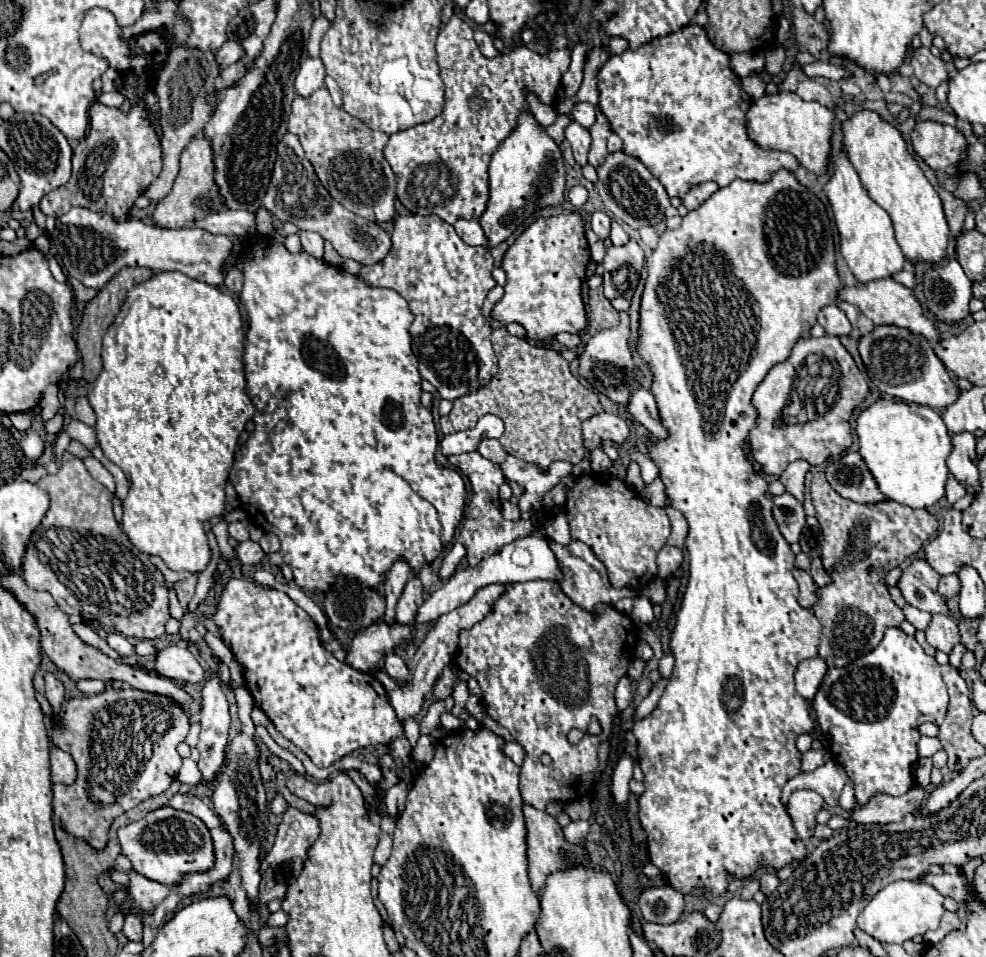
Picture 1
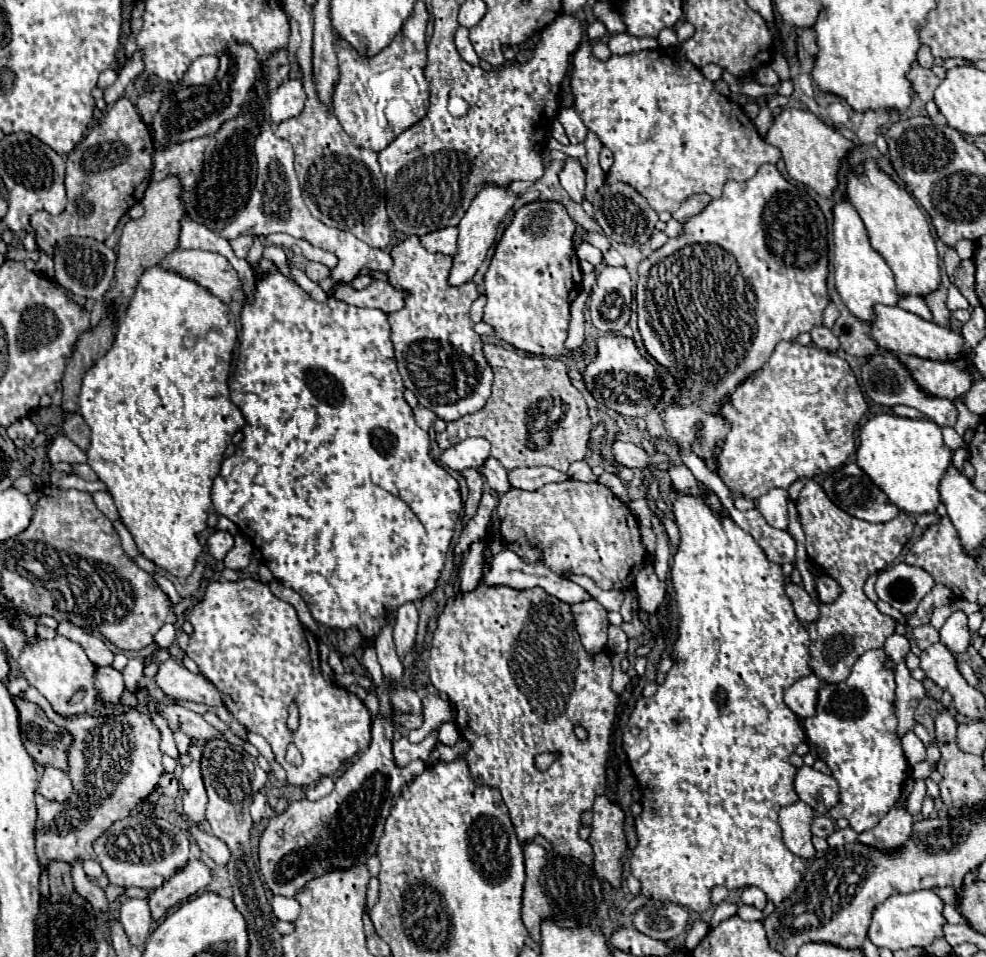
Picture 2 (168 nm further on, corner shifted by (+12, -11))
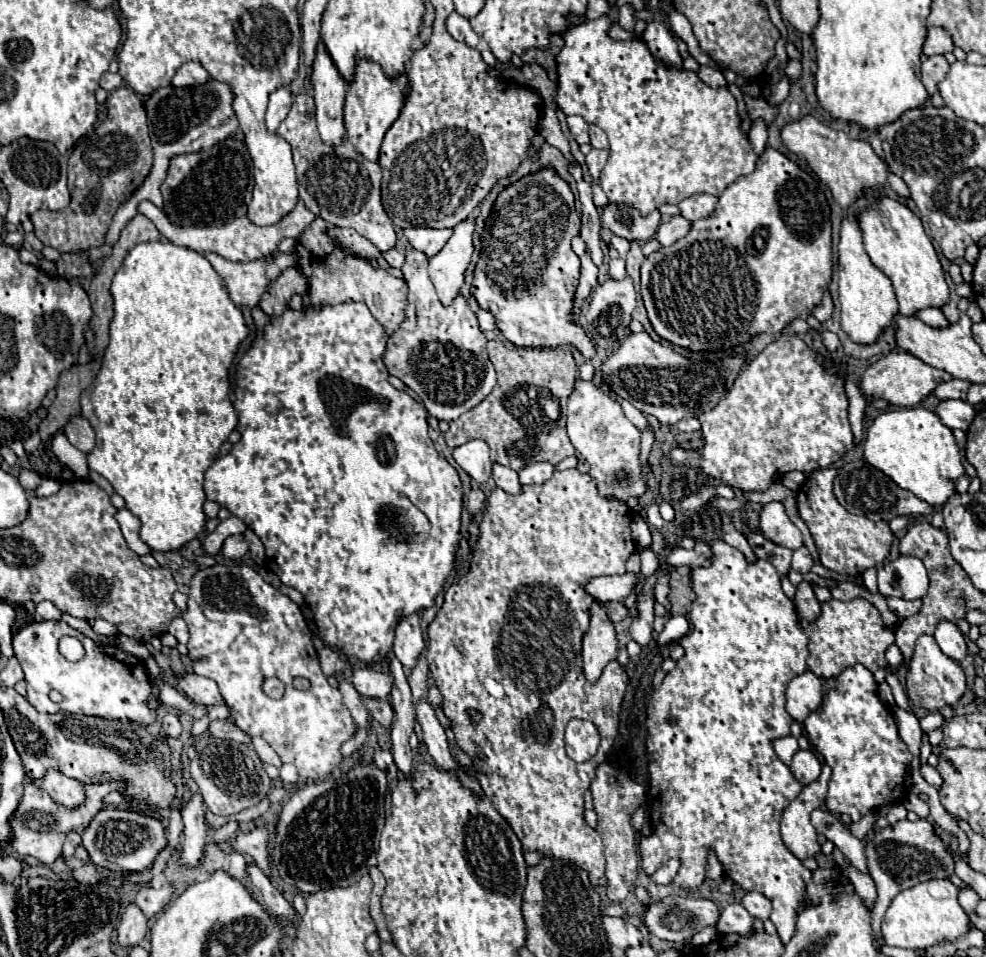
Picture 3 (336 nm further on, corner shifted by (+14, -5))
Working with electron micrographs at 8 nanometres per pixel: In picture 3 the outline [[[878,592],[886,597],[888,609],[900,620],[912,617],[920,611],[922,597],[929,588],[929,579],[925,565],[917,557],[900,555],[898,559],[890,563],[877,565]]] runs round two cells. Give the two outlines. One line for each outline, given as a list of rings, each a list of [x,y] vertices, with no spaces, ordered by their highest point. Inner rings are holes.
[[[900,555],[890,563],[877,565],[878,592],[886,598],[899,597],[908,601],[925,596],[929,579],[925,565],[917,557]]]
[[[893,596],[886,598],[886,603],[888,605],[888,609],[890,609],[890,611],[892,611],[892,613],[900,620],[916,615],[922,606],[922,600],[920,599],[908,601],[906,599]]]

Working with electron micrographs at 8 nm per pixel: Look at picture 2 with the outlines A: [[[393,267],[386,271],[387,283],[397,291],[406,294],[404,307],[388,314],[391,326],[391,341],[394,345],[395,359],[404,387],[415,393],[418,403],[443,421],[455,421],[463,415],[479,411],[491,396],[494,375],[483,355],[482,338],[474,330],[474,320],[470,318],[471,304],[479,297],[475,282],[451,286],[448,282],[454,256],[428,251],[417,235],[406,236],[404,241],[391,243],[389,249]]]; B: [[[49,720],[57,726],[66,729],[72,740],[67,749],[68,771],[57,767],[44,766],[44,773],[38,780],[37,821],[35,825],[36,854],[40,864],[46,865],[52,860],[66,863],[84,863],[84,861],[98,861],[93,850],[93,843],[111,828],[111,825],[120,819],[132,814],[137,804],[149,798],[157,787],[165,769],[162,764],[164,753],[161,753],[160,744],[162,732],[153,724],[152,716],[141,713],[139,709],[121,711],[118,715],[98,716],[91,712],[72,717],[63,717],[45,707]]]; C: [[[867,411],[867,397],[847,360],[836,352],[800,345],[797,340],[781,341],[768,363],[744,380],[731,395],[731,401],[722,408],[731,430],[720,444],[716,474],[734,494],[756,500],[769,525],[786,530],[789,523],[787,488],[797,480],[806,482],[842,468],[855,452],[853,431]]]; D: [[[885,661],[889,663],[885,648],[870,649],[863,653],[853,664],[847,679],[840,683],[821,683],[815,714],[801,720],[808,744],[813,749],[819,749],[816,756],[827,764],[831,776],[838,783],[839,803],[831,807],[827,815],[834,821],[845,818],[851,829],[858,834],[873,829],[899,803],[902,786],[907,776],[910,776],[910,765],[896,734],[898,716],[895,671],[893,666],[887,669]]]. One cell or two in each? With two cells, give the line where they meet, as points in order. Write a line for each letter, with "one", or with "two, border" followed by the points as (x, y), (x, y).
A: one
B: two, border (67, 772), (66, 774), (71, 782), (71, 794), (65, 800), (59, 802), (41, 795)
C: two, border (786, 489), (781, 486), (774, 486), (756, 500)
D: one

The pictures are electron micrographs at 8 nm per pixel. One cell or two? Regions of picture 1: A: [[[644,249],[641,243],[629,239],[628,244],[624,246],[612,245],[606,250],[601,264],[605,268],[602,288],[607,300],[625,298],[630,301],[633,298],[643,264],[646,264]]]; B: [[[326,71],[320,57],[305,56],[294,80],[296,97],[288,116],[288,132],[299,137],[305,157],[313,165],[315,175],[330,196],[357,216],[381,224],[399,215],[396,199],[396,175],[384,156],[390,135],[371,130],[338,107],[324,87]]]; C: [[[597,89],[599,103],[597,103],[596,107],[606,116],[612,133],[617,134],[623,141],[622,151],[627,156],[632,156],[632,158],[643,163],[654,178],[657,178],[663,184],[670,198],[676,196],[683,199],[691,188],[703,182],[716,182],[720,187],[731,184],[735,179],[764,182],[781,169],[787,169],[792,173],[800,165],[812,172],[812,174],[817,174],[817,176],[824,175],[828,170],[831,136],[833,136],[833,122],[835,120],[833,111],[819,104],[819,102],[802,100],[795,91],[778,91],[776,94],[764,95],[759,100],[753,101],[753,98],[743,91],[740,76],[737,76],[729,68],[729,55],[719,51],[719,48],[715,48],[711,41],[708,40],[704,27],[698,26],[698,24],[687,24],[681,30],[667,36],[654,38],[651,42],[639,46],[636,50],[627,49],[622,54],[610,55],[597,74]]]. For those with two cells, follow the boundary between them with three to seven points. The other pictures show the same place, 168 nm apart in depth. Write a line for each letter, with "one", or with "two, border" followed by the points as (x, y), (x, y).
A: one
B: two, border (323, 87), (319, 87), (306, 97), (296, 96)
C: two, border (753, 101), (746, 113), (748, 135), (763, 147), (788, 151), (799, 165)

